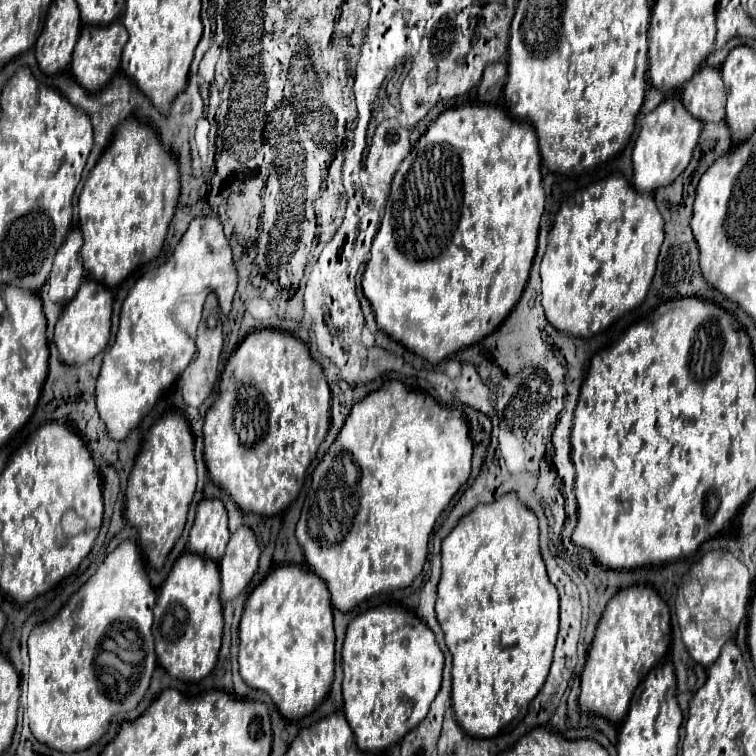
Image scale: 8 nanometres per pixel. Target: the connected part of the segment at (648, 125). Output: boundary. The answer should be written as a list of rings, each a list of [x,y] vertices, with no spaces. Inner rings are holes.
[[[666,98],[658,108],[644,114],[640,120],[638,140],[632,150],[634,188],[638,192],[654,194],[656,188],[672,184],[672,180],[676,180],[676,176],[680,176],[680,172],[684,172],[684,168],[688,166],[700,132],[702,132],[702,122],[692,120],[692,116],[684,112],[680,98]]]

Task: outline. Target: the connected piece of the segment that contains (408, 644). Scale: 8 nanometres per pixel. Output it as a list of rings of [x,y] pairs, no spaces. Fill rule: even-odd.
[[[382,606],[350,620],[342,648],[344,714],[358,748],[376,754],[402,740],[424,716],[440,690],[444,654],[414,612]]]

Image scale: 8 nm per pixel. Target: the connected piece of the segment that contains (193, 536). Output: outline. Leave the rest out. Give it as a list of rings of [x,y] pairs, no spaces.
[[[218,498],[202,500],[196,510],[196,520],[190,530],[188,550],[192,554],[222,560],[226,544],[230,540],[226,508]]]

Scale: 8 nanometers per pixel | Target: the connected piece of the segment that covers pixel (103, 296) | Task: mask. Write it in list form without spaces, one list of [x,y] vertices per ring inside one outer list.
[[[86,280],[80,286],[80,292],[64,306],[56,330],[54,330],[54,342],[60,354],[60,360],[68,366],[86,364],[92,360],[98,352],[102,352],[110,340],[110,322],[112,318],[112,294],[102,284]]]

